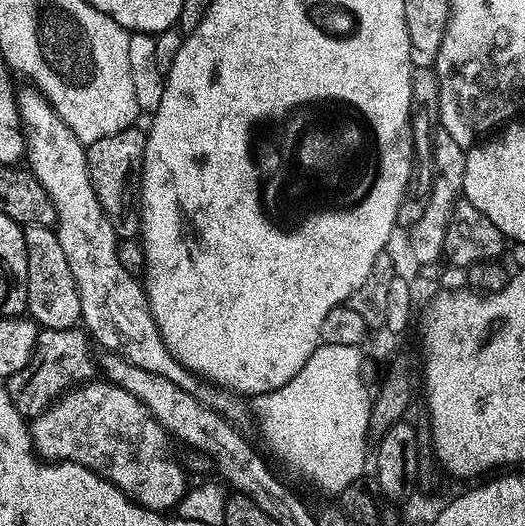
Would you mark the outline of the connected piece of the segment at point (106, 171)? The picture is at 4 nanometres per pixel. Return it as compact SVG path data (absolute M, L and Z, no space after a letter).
M134 126L119 130L119 134L99 138L99 142L88 145L85 150L91 186L121 240L135 240L141 234L139 200L135 193L141 182L141 168L144 167L146 133L139 129Z

